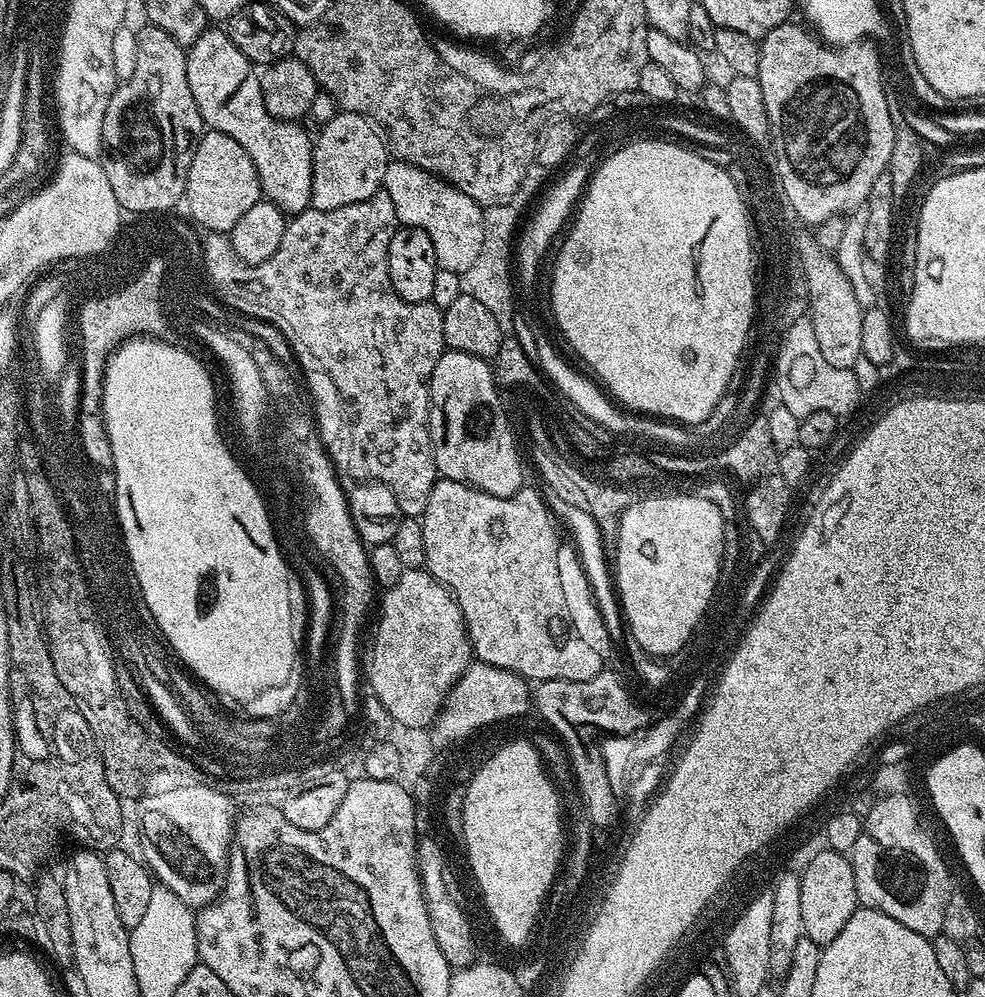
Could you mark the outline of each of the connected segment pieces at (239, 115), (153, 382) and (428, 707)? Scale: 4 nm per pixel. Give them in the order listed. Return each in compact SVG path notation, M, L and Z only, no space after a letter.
M209 27L208 31L202 34L202 38L198 38L198 42L194 42L187 49L186 74L190 82L190 94L194 94L194 102L202 114L205 125L213 132L221 132L234 138L234 142L238 142L238 146L242 146L242 150L246 150L246 154L250 154L250 158L254 162L254 170L258 170L263 199L278 206L285 214L304 212L312 203L313 137L307 136L300 129L299 123L279 120L270 115L266 110L266 102L262 102L262 90L257 69L242 54L242 50L238 50L238 46L234 46L234 42L230 42L227 31L220 29L219 32L216 28L219 27Z
M129 338L115 349L105 366L101 406L105 430L113 450L111 471L116 479L116 519L119 521L119 533L140 588L148 592L148 601L154 606L152 614L158 623L164 624L164 632L172 636L172 644L180 648L180 656L184 656L184 660L188 660L188 664L192 664L192 668L196 668L196 672L200 672L200 676L204 676L208 684L220 688L221 694L251 701L252 696L259 692L268 692L271 688L279 689L287 685L288 679L292 677L292 647L296 644L294 588L291 588L290 580L284 577L287 568L280 556L276 556L276 544L272 544L272 532L268 532L268 520L264 520L265 497L253 492L253 484L244 480L240 468L236 468L236 464L228 460L228 452L224 452L224 448L220 448L220 440L216 440L216 428L212 428L212 394L218 390L217 385L208 388L208 382L213 377L186 348L155 338Z
M424 568L405 570L402 578L398 578L395 586L387 589L383 596L378 604L380 621L376 624L376 637L372 640L372 657L368 660L366 684L368 680L370 692L382 702L390 712L390 718L400 728L416 730L419 724L425 724L429 717L433 717L433 712L438 711L440 695L443 695L444 689L455 686L473 662L472 643L468 640L468 628L464 624L464 615L458 602Z

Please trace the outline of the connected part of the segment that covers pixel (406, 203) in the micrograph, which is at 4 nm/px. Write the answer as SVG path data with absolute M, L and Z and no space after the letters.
M393 159L384 171L382 188L390 194L390 202L394 202L394 214L403 227L421 228L430 234L436 262L441 269L463 274L468 268L474 268L475 258L484 242L483 214L469 196L432 172L397 159Z

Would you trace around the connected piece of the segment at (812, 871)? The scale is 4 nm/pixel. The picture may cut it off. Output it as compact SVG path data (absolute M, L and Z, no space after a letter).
M820 851L813 860L803 865L800 885L802 886L802 926L805 936L821 946L834 942L834 938L842 934L842 926L850 922L858 907L851 859L843 852Z

